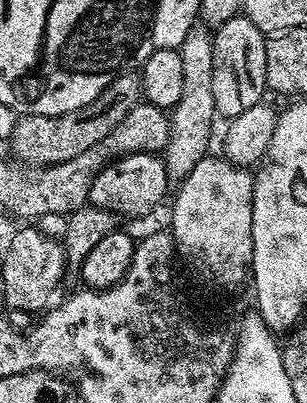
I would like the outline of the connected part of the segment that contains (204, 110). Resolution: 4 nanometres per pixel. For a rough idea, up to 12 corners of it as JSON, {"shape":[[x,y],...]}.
{"shape":[[196,24],[179,45],[182,91],[161,152],[178,184],[208,155],[213,34]]}

